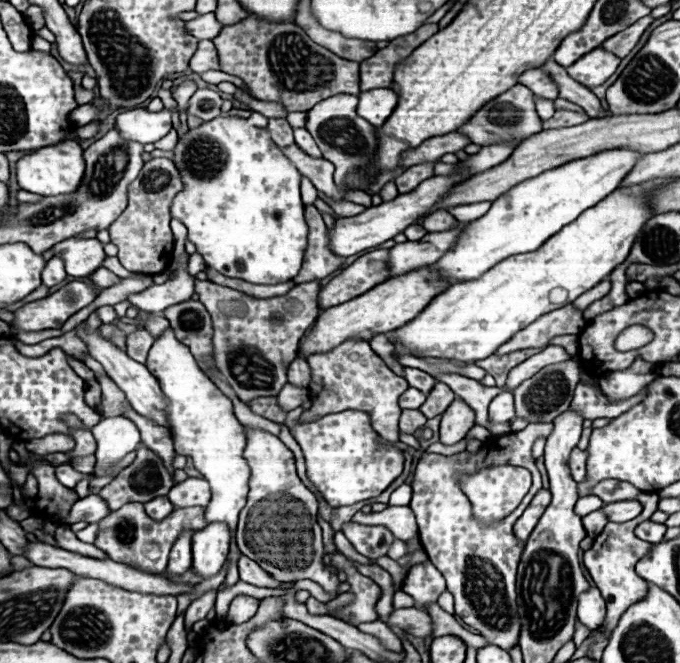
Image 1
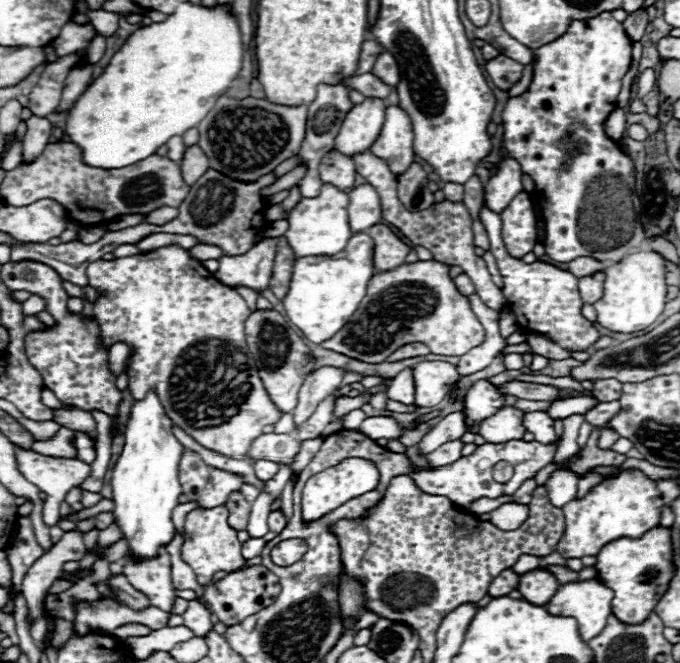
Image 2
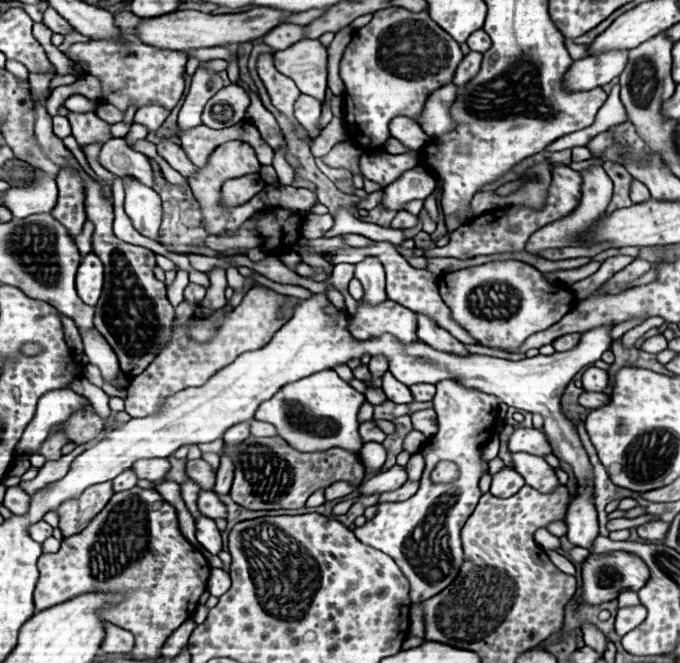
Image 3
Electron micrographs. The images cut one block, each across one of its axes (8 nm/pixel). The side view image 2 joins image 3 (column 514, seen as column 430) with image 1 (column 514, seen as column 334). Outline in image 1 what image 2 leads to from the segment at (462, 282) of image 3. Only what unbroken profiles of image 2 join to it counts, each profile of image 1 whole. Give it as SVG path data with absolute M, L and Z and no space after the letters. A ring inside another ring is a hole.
M568 304L528 324L524 330L520 330L520 334L514 334L512 340L504 342L504 346L500 346L496 354L510 354L526 348L546 348L552 338L566 334L580 334L584 326L586 322L582 318L582 312L572 304Z

